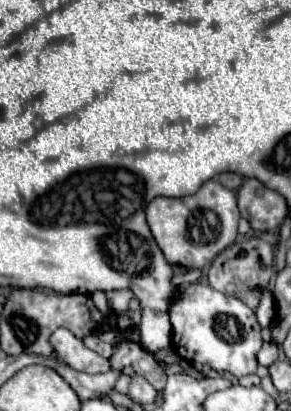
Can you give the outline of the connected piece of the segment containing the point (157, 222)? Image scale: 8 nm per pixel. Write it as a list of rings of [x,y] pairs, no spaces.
[[[217,180],[205,182],[197,194],[187,198],[165,198],[159,196],[147,206],[147,224],[153,232],[155,242],[159,244],[165,260],[169,264],[193,268],[205,268],[211,260],[231,246],[237,238],[237,198],[231,190],[223,188]]]

